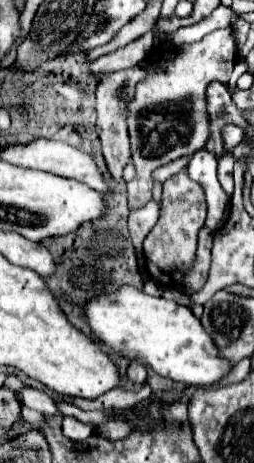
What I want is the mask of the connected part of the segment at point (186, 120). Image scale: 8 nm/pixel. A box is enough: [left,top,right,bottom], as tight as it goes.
[128,28,236,210]

